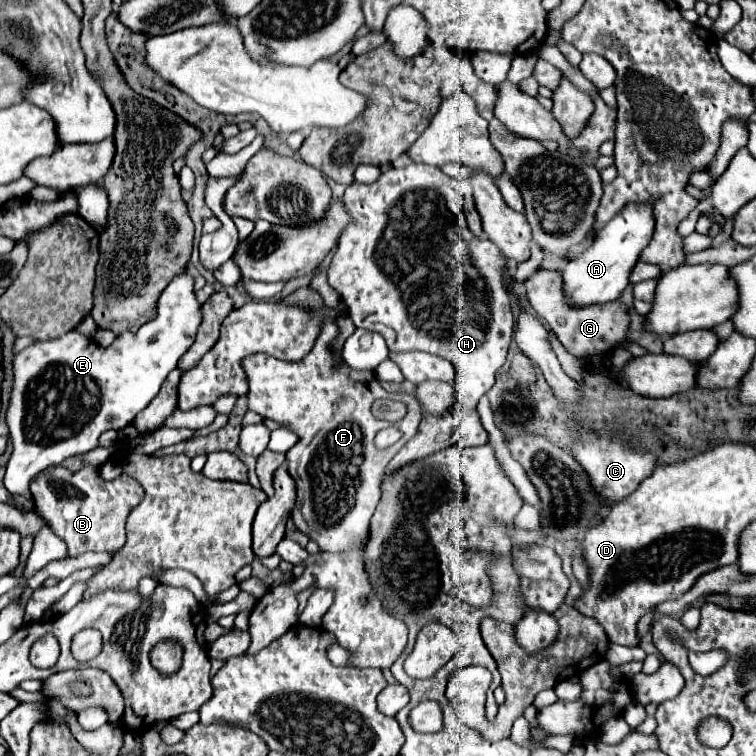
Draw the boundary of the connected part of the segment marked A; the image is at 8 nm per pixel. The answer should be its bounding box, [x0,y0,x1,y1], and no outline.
[562,204,654,308]

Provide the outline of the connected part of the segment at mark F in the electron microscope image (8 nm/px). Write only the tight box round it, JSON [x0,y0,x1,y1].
[242,288,422,554]

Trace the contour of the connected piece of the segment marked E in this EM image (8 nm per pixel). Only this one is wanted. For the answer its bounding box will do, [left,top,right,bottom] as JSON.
[4,272,202,498]

